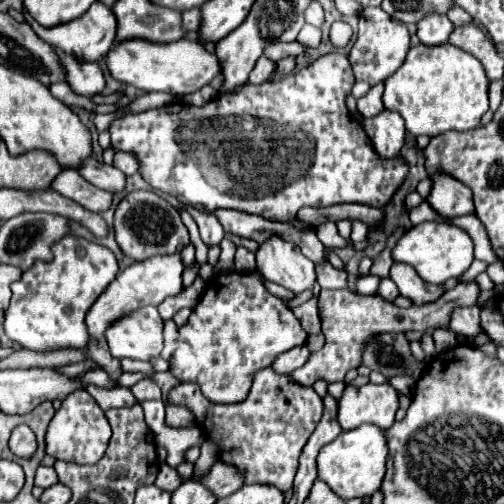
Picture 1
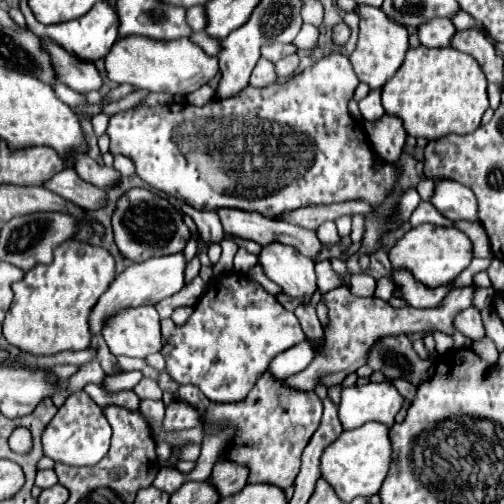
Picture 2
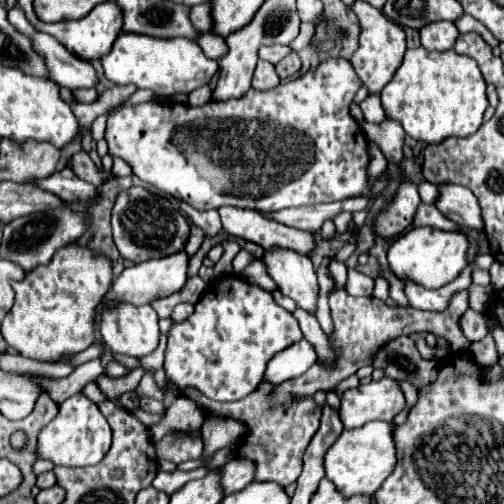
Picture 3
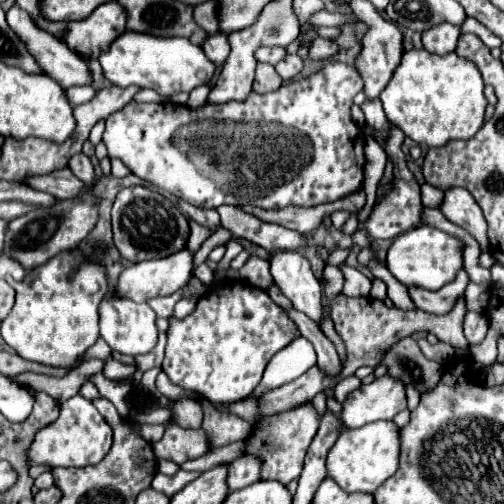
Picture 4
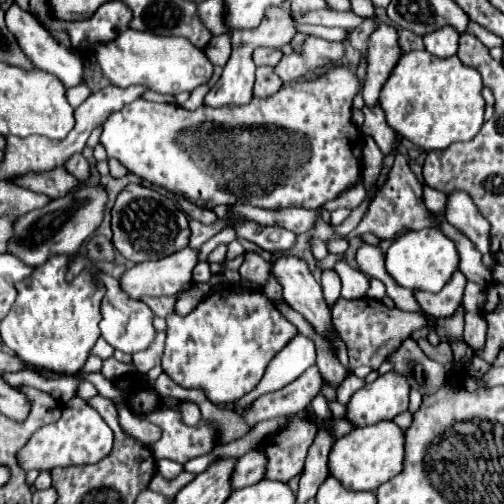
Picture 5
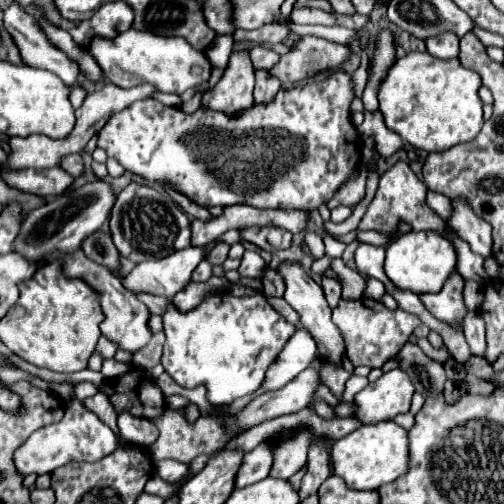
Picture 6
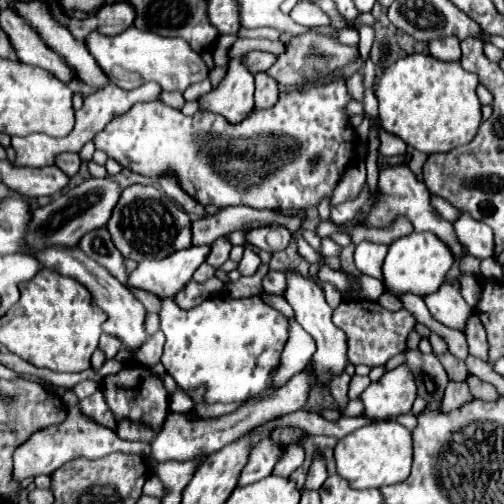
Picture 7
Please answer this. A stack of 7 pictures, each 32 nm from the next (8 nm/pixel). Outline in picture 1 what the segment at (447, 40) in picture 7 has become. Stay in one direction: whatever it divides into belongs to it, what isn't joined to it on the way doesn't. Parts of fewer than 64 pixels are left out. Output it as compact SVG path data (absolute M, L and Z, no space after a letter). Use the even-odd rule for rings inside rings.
M438 12L432 16L426 16L424 20L420 20L418 26L418 38L422 44L428 46L436 46L436 44L444 44L454 28L454 24L448 20L448 16L440 16Z

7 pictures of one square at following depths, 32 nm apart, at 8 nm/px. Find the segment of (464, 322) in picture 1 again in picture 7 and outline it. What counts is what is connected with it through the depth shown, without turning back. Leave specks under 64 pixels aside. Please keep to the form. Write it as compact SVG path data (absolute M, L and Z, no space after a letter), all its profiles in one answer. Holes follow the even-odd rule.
M470 314L468 324L466 324L466 340L468 340L468 350L472 356L488 360L488 342L486 342L486 332L480 320L476 320L476 314Z

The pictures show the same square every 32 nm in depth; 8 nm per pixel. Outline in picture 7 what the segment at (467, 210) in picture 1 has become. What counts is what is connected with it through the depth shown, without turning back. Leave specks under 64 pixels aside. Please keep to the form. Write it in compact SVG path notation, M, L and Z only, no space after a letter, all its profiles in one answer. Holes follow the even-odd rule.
M458 210L458 218L452 222L458 240L478 258L490 258L494 254L492 228L484 226L480 220L472 220L466 212Z

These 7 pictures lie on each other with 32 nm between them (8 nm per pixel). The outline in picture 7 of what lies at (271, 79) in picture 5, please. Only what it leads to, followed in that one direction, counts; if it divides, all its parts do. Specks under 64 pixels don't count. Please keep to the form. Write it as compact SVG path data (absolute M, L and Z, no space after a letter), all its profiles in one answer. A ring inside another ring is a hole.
M266 72L256 74L256 92L254 92L254 102L256 108L270 108L278 100L278 84L276 80L268 78Z

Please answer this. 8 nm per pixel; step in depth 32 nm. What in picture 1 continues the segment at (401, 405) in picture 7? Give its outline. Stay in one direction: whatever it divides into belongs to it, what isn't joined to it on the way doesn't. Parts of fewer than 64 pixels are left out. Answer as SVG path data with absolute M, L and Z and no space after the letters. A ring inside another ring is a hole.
M364 384L360 388L346 386L338 400L338 424L342 430L354 430L362 424L390 428L398 410L396 390L386 384Z

